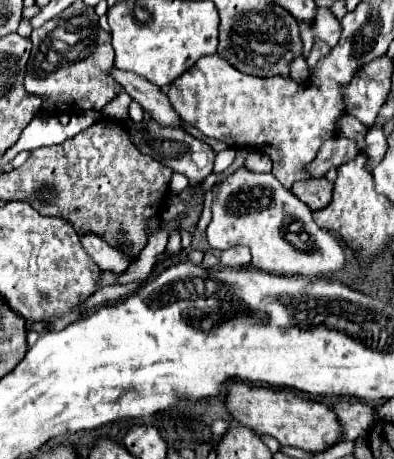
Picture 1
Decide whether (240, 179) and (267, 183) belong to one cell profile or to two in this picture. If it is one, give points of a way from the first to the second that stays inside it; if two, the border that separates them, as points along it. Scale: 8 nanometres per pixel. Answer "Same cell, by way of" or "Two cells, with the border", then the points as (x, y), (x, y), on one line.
Same cell, by way of (247, 175)

